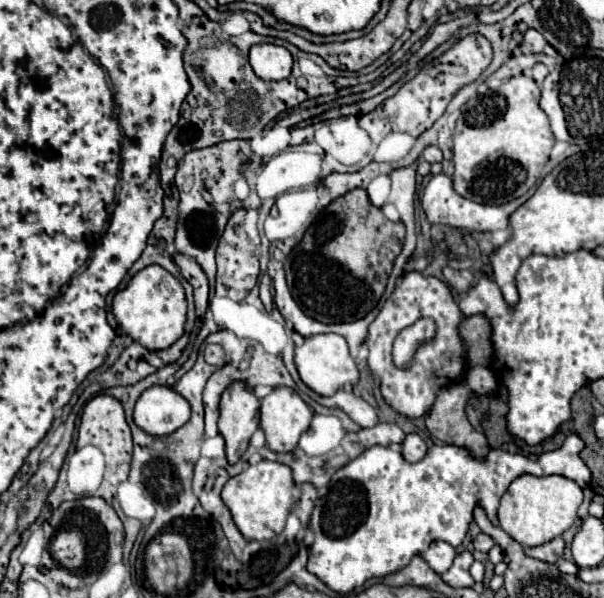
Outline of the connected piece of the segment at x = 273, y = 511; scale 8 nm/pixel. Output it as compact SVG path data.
M259 461L243 473L231 477L223 487L223 503L229 507L237 529L247 541L269 541L277 537L293 507L293 477L291 469L275 461Z

